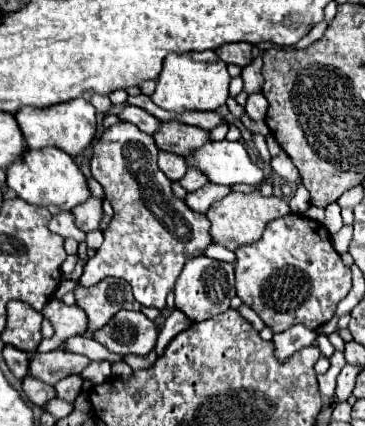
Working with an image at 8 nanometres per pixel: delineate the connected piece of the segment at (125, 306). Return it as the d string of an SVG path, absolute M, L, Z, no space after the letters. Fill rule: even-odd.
M105 278L89 288L75 284L73 294L75 304L87 314L87 330L81 334L83 338L93 338L95 330L103 328L119 310L141 310L131 294L131 286L119 278Z

